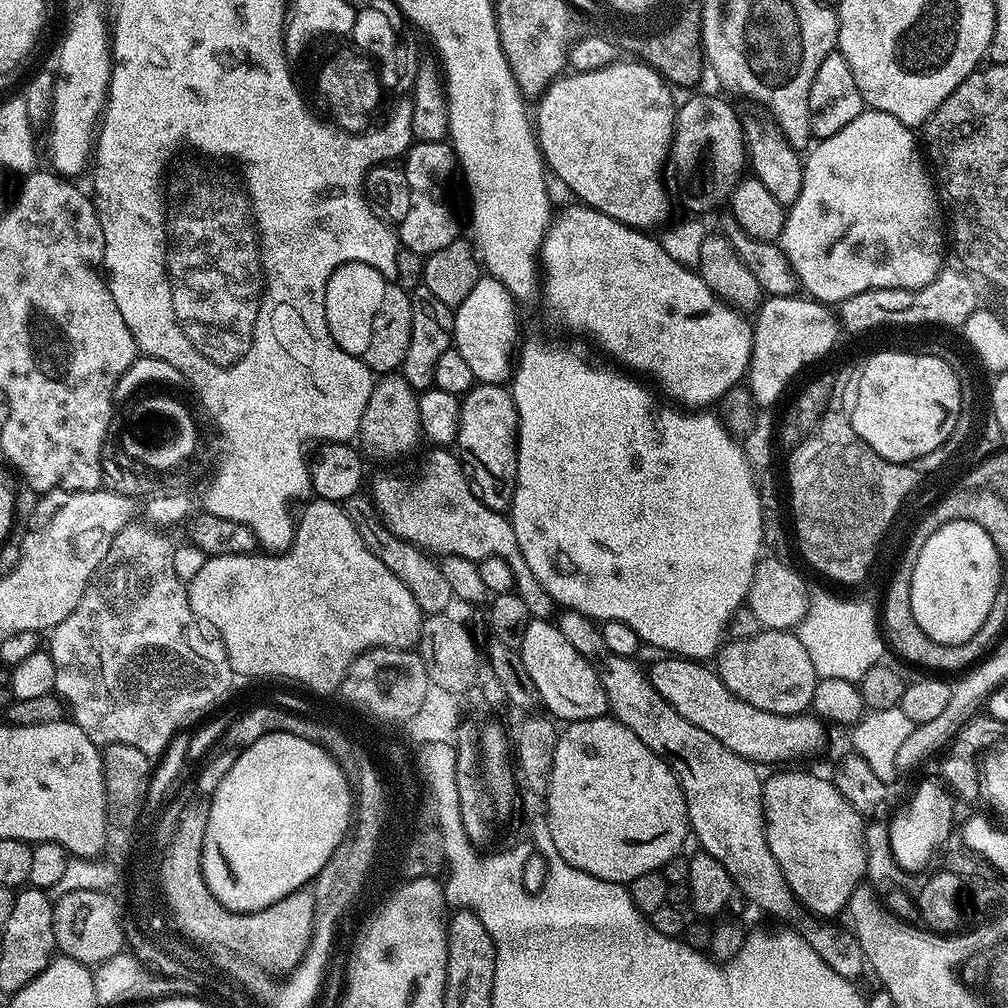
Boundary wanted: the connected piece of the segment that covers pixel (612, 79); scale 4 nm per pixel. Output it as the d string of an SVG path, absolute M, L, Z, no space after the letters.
M617 62L606 68L599 68L596 71L572 72L553 80L545 88L544 95L539 97L538 104L540 104L540 109L534 112L534 131L547 171L553 176L562 178L562 182L566 182L566 186L570 186L573 197L579 203L587 204L588 207L598 210L602 214L606 214L631 228L656 230L652 228L658 227L659 224L665 223L664 225L667 225L669 223L668 215L672 212L673 197L670 195L669 185L666 183L666 165L668 163L668 151L672 148L672 135L676 129L676 109L678 104L677 101L672 101L673 89L660 73L649 68L643 62L632 63L634 64Z

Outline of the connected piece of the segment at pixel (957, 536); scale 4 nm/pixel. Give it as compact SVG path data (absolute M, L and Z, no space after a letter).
M970 521L946 522L930 535L914 563L912 580L908 584L906 595L910 598L910 610L913 611L915 622L918 622L918 626L934 642L961 644L974 638L974 634L978 634L978 630L986 621L986 614L990 613L995 595L1002 589L1000 568L1000 552L982 526Z

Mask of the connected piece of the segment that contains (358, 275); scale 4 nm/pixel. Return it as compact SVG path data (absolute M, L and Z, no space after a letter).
M362 262L344 263L336 268L334 274L327 280L327 329L330 330L334 342L351 356L363 357L370 344L374 315L377 314L378 305L382 302L382 294L387 283L381 269L367 266Z

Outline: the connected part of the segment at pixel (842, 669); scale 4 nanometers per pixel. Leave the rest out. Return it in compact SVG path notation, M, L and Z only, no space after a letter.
M813 595L798 625L798 635L802 646L806 648L806 654L810 656L810 662L814 666L817 677L820 678L842 678L859 682L868 670L881 663L880 655L886 652L885 639L881 625L878 623L877 609L875 607L860 608L860 598L839 600L836 596Z

